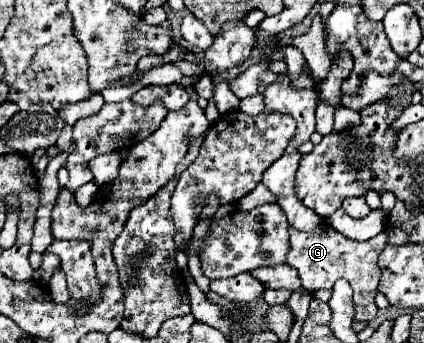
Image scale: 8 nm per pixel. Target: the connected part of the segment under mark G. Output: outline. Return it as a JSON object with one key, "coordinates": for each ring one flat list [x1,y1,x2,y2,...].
{"coordinates":[[326,223,312,231,298,231,290,227,290,251,288,251,288,265,292,265,298,275,302,287,308,291,317,289,329,289,338,279,346,279,350,287,354,289,354,307,356,307,356,321,372,321,378,313,378,307,374,303,378,295,378,283,380,283,380,267,378,267,378,255,388,245,388,233,376,235,370,241,352,241]]}

